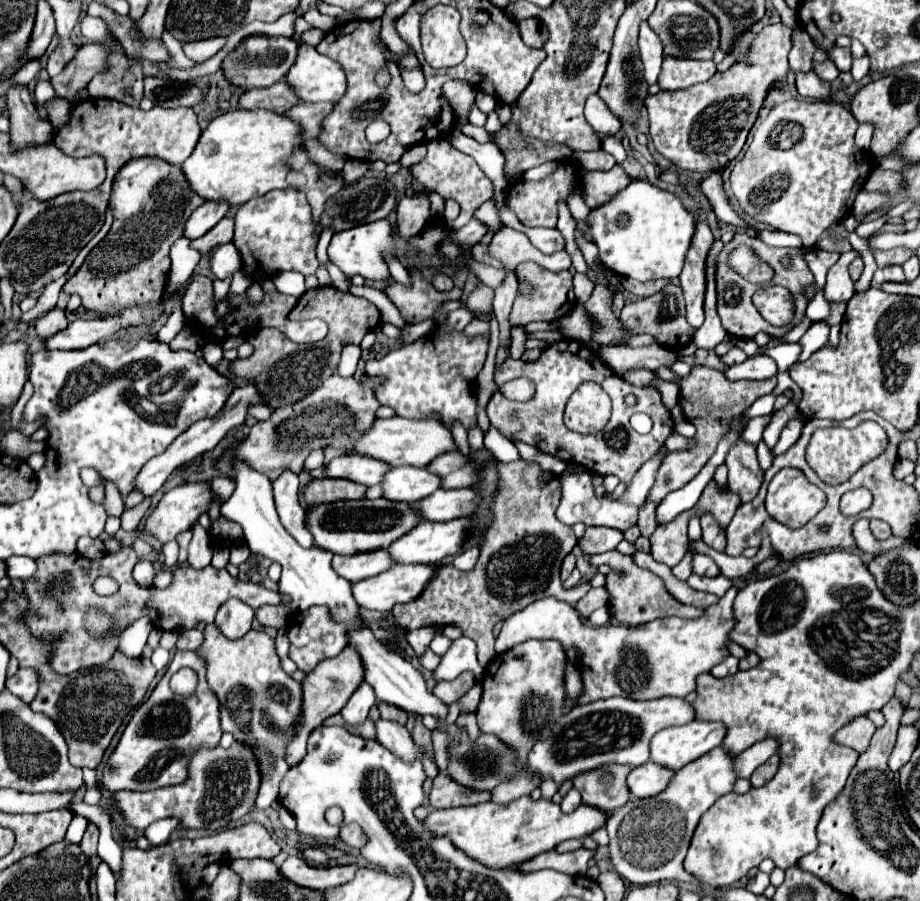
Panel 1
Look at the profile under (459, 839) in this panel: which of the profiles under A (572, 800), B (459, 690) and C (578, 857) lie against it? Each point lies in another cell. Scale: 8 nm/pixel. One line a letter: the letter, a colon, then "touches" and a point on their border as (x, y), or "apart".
A: touches (567, 812)
B: apart
C: touches (533, 856)

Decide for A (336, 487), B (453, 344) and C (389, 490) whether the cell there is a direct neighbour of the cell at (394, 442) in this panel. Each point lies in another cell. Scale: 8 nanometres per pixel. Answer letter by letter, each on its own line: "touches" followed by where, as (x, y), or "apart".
A: apart
B: touches (413, 418)
C: touches (408, 466)

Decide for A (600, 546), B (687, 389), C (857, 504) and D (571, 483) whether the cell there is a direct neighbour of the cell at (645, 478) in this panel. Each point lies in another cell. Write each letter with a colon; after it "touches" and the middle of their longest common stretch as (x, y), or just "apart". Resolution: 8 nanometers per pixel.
A: apart
B: touches (655, 475)
C: apart
D: touches (628, 503)

